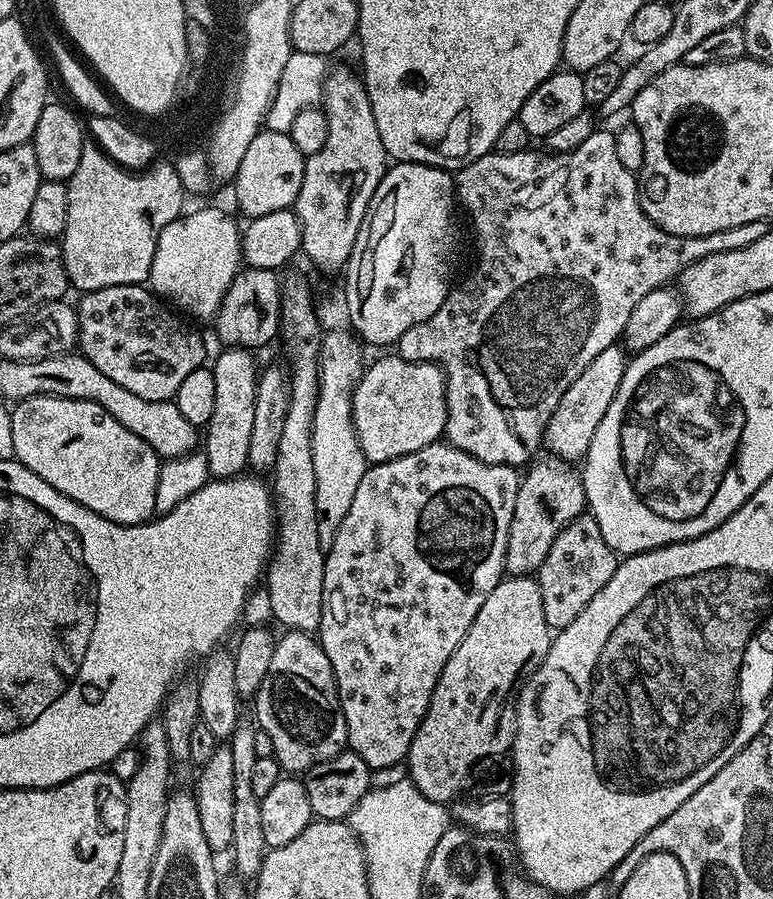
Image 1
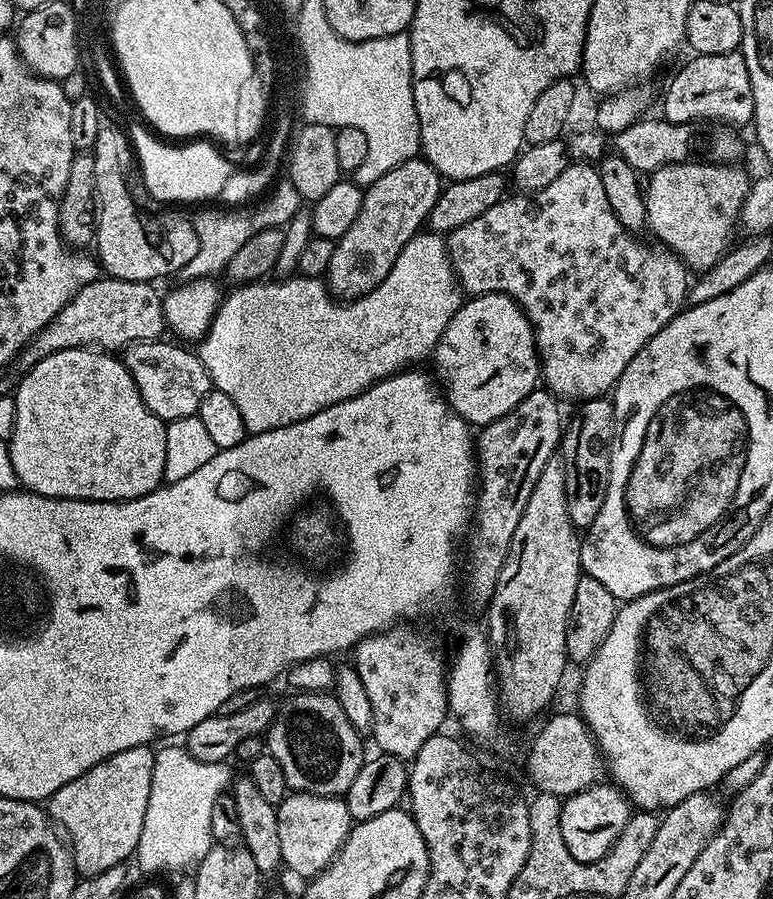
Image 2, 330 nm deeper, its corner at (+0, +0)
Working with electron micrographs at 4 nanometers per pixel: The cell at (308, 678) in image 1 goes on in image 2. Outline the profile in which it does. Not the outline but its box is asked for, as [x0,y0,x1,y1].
[266,691,366,797]

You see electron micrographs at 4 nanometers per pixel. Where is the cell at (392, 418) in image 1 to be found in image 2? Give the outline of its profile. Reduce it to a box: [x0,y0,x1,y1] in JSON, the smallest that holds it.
[430,292,542,426]

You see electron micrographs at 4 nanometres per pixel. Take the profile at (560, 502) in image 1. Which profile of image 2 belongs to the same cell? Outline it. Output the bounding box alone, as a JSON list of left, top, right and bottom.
[562,399,614,530]

